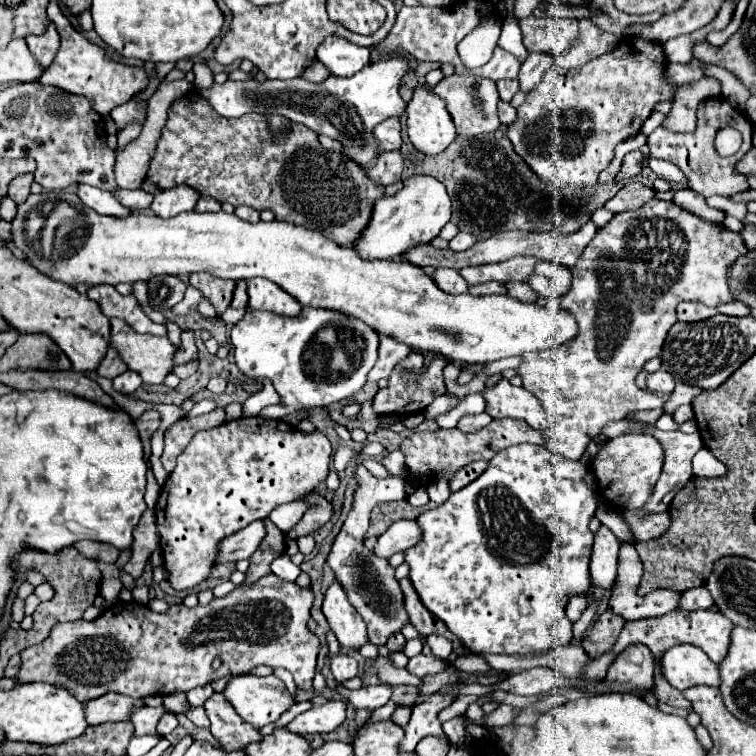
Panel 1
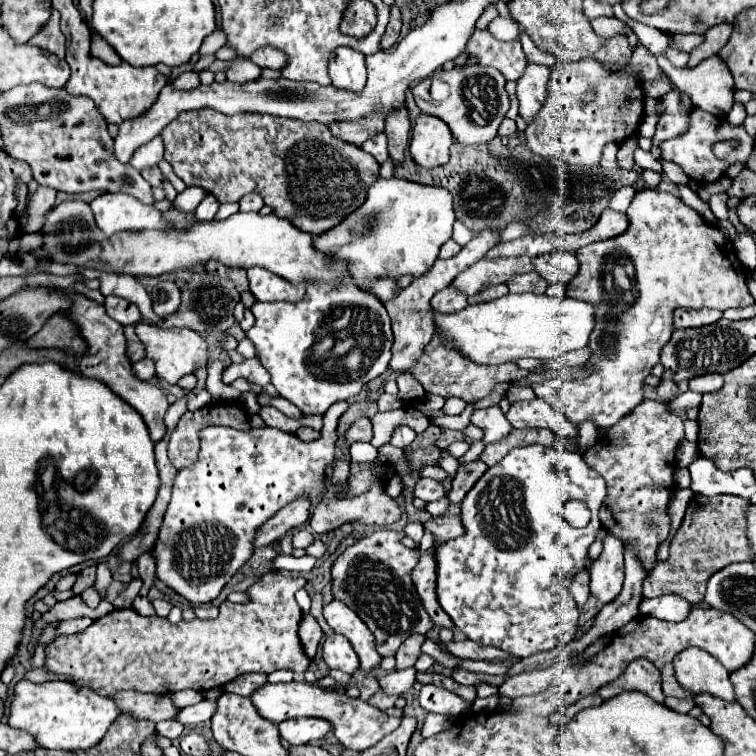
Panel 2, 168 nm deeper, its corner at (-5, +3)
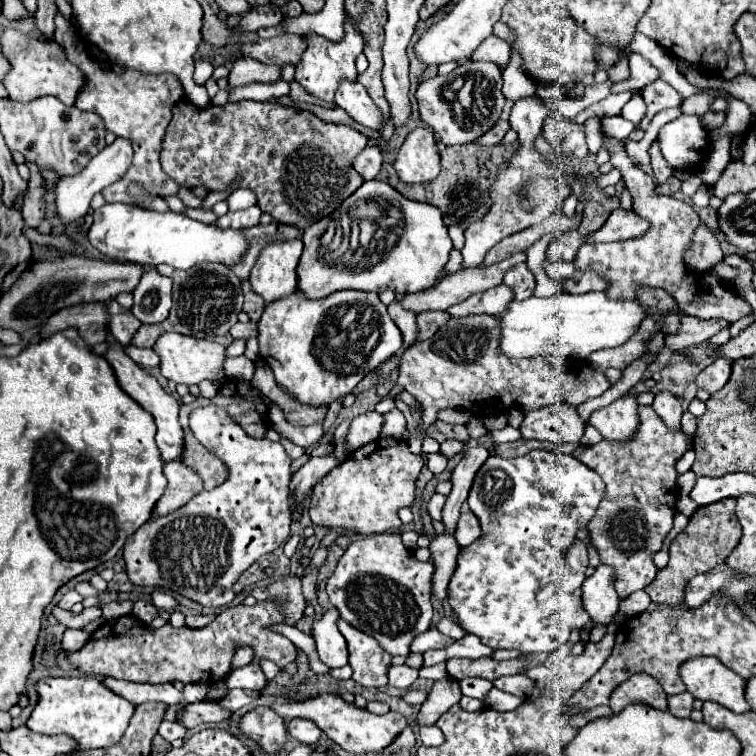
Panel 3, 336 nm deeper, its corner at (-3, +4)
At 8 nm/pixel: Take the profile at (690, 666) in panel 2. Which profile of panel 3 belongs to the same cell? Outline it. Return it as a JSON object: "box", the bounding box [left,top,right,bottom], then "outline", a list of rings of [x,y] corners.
{"box":[681,658,751,714],"outline":[[[691,658],[681,666],[681,680],[697,700],[717,702],[737,714],[745,714],[751,706],[745,700],[745,678],[725,668],[717,658]]]}

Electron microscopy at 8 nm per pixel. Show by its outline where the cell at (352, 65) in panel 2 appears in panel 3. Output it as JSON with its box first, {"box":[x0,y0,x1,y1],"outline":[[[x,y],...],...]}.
{"box":[337,82,383,130],"outline":[[[341,82],[337,96],[337,106],[341,106],[357,124],[369,128],[369,130],[381,130],[383,128],[383,114],[375,106],[375,102],[369,98],[367,90],[359,82]]]}

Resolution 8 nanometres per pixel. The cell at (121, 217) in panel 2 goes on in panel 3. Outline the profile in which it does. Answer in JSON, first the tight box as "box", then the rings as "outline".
{"box":[87,204,249,270],"outline":[[[105,204],[93,212],[93,226],[87,232],[91,246],[101,254],[155,268],[157,264],[169,264],[173,268],[189,270],[203,262],[221,262],[223,266],[235,266],[245,256],[249,242],[239,230],[223,230],[217,224],[201,224],[183,214],[155,212],[133,208],[127,204]]]}

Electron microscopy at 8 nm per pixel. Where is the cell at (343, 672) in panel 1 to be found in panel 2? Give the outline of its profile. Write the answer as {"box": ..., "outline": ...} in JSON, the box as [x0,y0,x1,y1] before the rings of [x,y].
{"box":[323,635,359,675],"outline":[[[329,635],[323,645],[323,659],[329,665],[329,669],[339,669],[349,675],[353,675],[359,669],[357,653],[353,651],[351,643],[343,635]]]}

